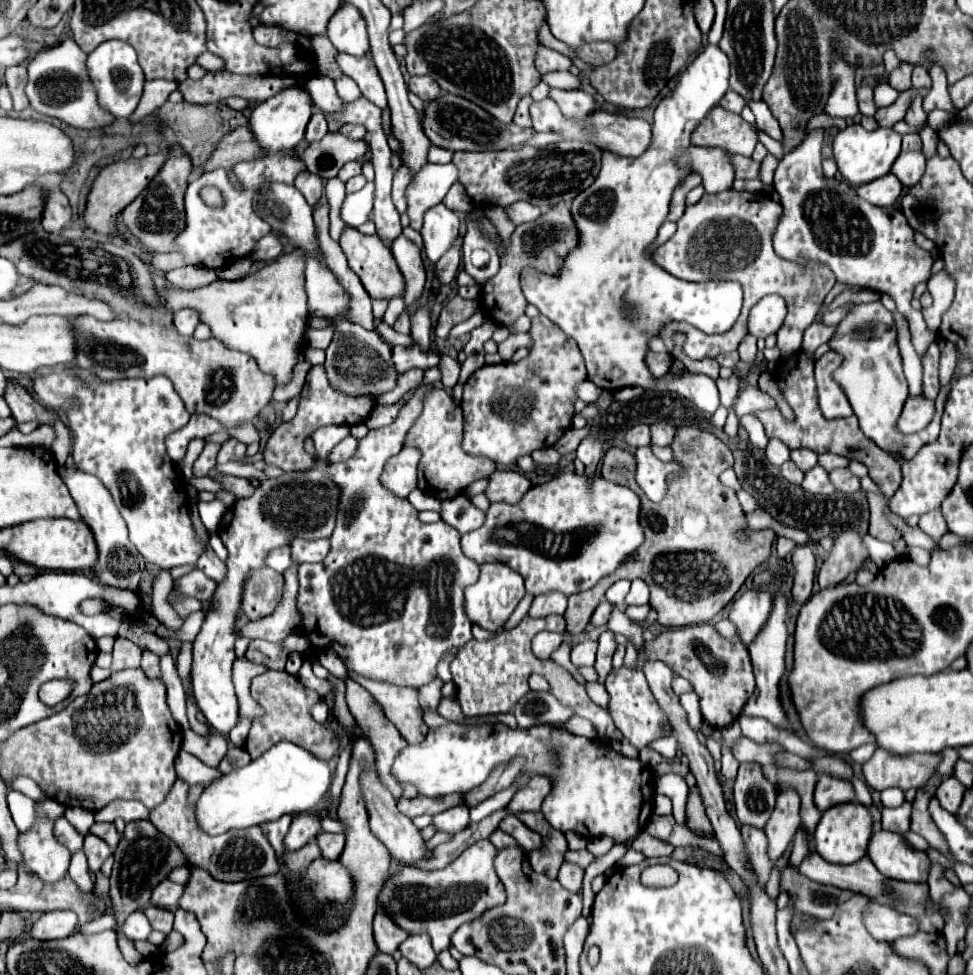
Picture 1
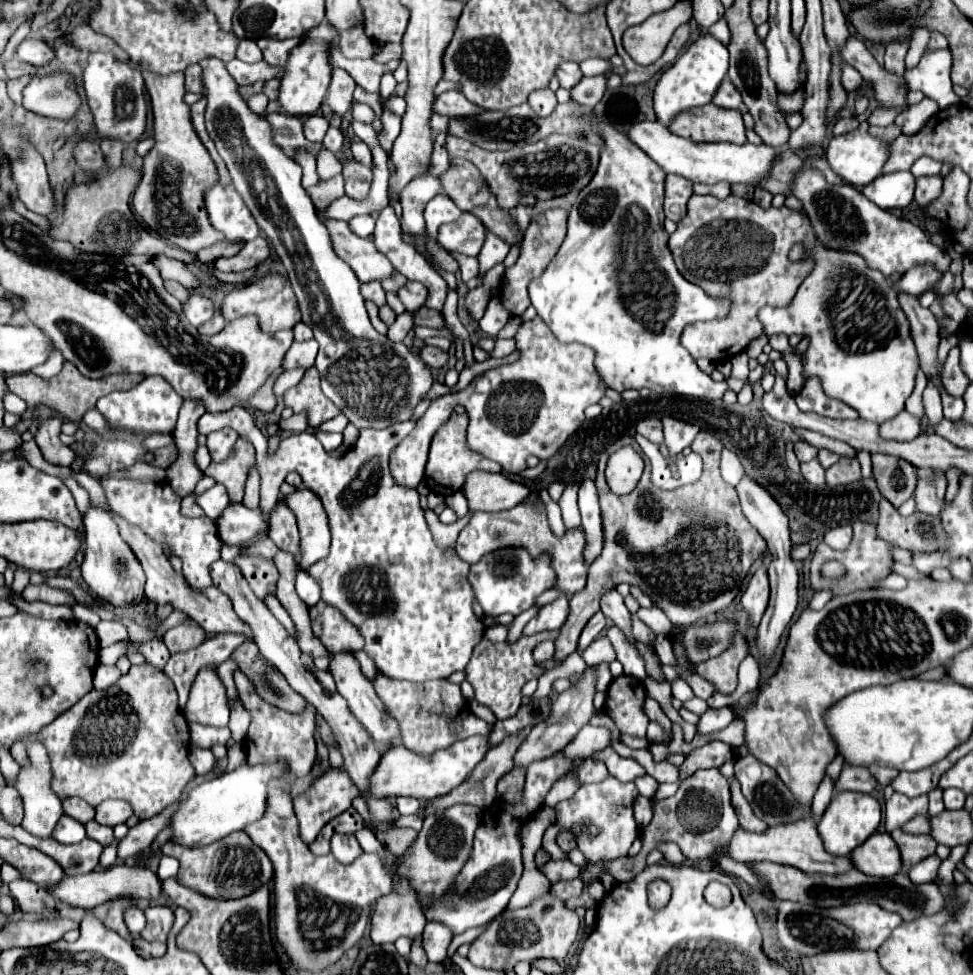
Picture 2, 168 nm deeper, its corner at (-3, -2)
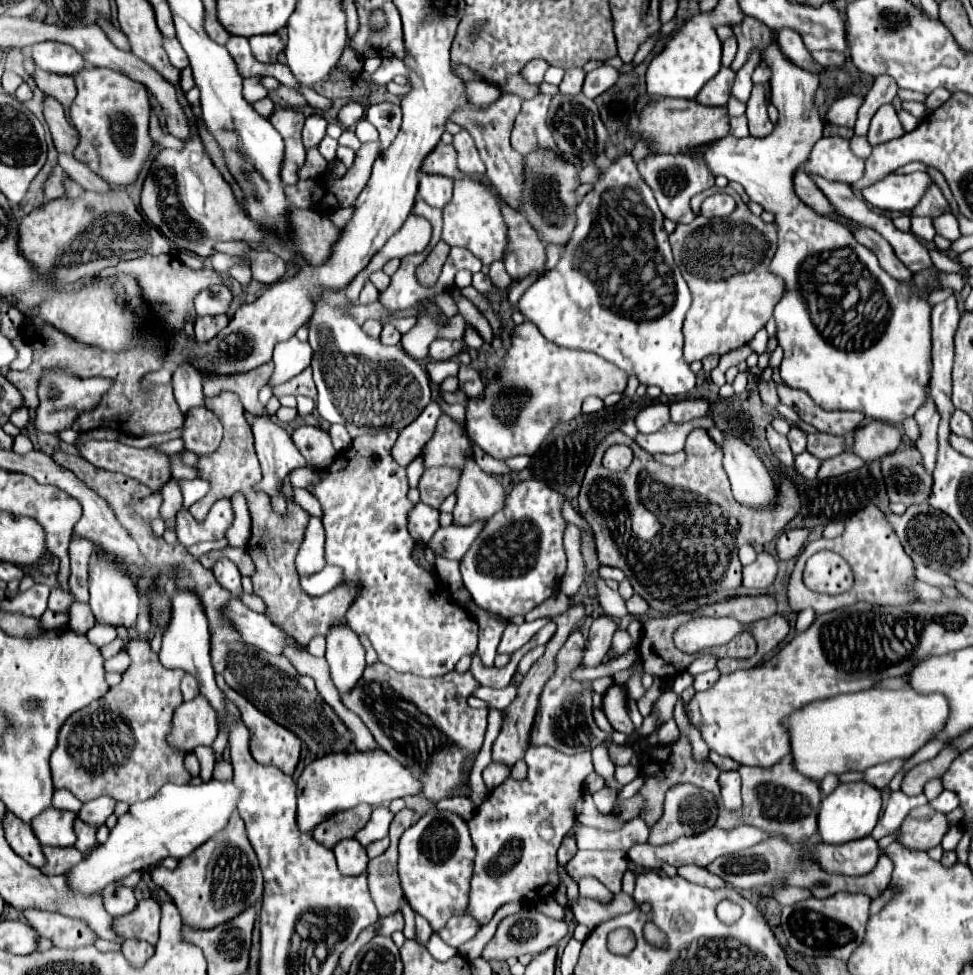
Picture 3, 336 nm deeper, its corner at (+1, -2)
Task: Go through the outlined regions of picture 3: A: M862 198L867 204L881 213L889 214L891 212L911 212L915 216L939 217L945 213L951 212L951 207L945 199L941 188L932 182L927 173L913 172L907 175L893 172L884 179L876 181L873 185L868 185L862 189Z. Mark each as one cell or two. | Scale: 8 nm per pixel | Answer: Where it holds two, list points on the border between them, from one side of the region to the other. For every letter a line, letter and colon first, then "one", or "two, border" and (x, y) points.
A: two, border (931, 181), (925, 187), (924, 192), (911, 211)

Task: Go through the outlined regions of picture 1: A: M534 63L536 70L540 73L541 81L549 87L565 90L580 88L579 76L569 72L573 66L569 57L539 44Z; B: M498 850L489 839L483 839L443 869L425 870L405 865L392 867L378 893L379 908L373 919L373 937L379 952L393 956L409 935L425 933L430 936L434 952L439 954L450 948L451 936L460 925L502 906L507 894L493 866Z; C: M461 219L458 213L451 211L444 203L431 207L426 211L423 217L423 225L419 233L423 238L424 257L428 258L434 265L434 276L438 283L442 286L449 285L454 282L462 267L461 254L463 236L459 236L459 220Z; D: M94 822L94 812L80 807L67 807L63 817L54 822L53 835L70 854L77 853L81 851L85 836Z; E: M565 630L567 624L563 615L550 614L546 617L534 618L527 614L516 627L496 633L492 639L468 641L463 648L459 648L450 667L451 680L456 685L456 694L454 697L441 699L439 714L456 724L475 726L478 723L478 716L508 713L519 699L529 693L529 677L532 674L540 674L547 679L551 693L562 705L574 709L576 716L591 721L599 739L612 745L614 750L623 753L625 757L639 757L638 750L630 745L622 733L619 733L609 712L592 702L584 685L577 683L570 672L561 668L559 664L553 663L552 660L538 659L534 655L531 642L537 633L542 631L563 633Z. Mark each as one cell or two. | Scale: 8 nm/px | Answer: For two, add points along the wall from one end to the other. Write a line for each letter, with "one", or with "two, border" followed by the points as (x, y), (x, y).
A: two, border (568, 71), (557, 69), (540, 74)
B: two, border (379, 908), (393, 921), (409, 934)
C: two, border (458, 235), (452, 246), (434, 264)
D: two, border (62, 817), (73, 826), (84, 836)
E: two, border (454, 696), (461, 711), (467, 717), (476, 718)

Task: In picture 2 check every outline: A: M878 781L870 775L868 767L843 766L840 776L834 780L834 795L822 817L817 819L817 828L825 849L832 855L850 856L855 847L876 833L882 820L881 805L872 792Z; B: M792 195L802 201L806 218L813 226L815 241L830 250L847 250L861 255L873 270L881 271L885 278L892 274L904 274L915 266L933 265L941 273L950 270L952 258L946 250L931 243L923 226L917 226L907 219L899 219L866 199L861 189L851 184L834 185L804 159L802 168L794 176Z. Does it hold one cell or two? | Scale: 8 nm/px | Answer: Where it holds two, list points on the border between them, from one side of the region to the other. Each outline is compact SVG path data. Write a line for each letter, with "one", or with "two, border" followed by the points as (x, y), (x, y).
A: two, border (834, 792), (856, 790), (871, 794)
B: one

